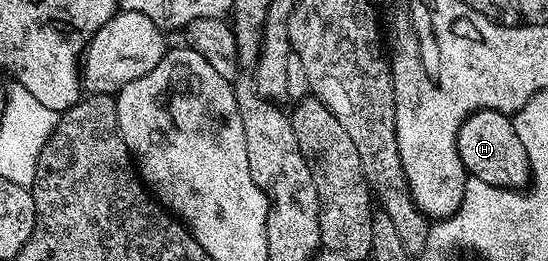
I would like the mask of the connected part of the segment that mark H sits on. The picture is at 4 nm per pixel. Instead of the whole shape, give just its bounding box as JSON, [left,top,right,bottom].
[457,110,531,190]

